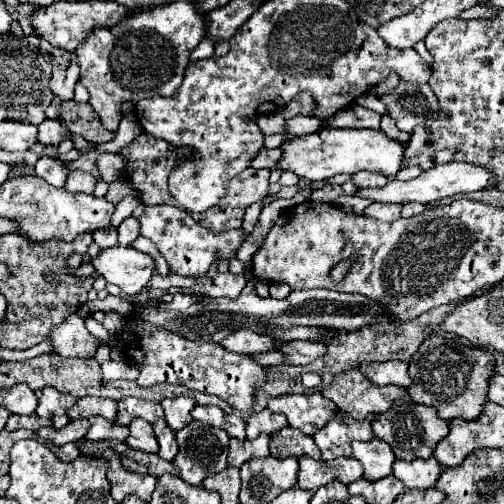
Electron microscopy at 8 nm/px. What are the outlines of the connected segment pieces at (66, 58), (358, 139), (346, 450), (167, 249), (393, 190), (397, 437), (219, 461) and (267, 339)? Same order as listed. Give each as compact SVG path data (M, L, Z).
M45 40L41 42L41 52L51 60L53 76L51 76L51 92L59 96L61 100L73 100L75 84L79 82L79 66L75 52L65 52L59 48L53 48Z
M323 128L319 132L297 136L281 146L277 168L291 170L303 180L327 180L335 174L357 174L361 170L383 172L393 178L403 162L403 146L389 140L381 130L349 130L349 128Z
M337 412L333 420L327 422L313 438L319 446L323 460L333 460L339 456L351 456L353 440L371 440L373 438L373 422L375 416L367 416L365 420L351 420L347 414Z
M145 206L141 218L141 236L155 242L159 252L165 256L173 274L181 276L201 276L209 270L213 256L231 258L235 256L239 244L243 242L243 230L231 230L227 234L211 234L199 226L191 216L175 216L175 206Z
M451 162L451 164L441 164L435 166L423 174L419 174L417 178L409 180L409 182L401 182L401 180L389 180L385 186L381 188L357 188L355 196L367 198L371 202L383 202L383 204L391 204L391 202L421 202L421 204L431 204L437 202L441 198L447 196L455 196L455 194L469 194L469 192L477 192L483 188L489 188L495 184L493 174L483 168L483 166L475 166L475 164L465 164L465 162Z
M403 396L399 400L395 400L391 410L379 414L377 420L373 422L373 428L377 428L377 436L391 446L393 454L399 460L407 460L407 462L417 460L417 458L429 458L433 454L435 446L449 432L447 422L439 420L437 412L433 408L423 406L423 404L415 404L409 396Z
M193 420L187 424L183 430L177 432L177 444L179 444L179 454L175 456L173 464L179 470L179 478L185 480L187 484L201 486L203 478L211 474L219 474L225 470L227 464L227 446L229 446L229 436L221 428L213 428L207 422L197 422Z
M247 328L239 330L237 334L227 336L223 342L219 342L225 350L241 352L241 354L253 354L253 352L269 352L275 350L277 340L271 336L261 336L257 332L249 332Z

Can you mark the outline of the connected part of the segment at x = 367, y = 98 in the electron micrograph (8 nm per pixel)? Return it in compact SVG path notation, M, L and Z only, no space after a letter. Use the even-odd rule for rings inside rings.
M367 92L367 94L359 96L359 98L357 98L357 104L361 104L363 108L371 108L371 110L375 110L375 112L379 112L379 114L385 112L385 104L383 104L373 92Z

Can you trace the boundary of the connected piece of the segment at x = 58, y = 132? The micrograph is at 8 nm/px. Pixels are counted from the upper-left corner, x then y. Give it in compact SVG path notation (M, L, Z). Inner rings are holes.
M45 120L39 126L39 134L37 134L37 142L47 146L47 144L59 144L65 136L65 126L59 120Z

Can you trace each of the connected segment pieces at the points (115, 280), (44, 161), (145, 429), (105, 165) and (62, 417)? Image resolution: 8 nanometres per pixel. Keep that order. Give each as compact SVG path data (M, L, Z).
M113 246L107 250L101 250L97 258L89 258L89 264L109 282L121 288L123 294L137 294L153 276L155 264L153 260L137 252L129 246Z
M39 158L35 164L35 174L41 176L43 180L47 180L49 184L53 184L55 188L63 188L67 182L67 176L71 174L69 168L61 166L61 162L57 162L57 158Z
M133 420L129 424L129 438L127 438L127 444L131 448L137 448L137 450L143 450L143 452L157 452L157 438L153 434L153 426L145 420Z
M103 152L97 160L95 160L95 166L101 174L101 178L111 184L115 180L121 178L121 172L123 172L123 158L119 158L117 154L109 154L109 152Z
M51 386L39 390L37 398L39 398L37 414L41 418L49 418L57 430L63 428L69 422L67 408L71 408L77 402L71 394L63 394L63 392L59 392L59 390L51 388Z

